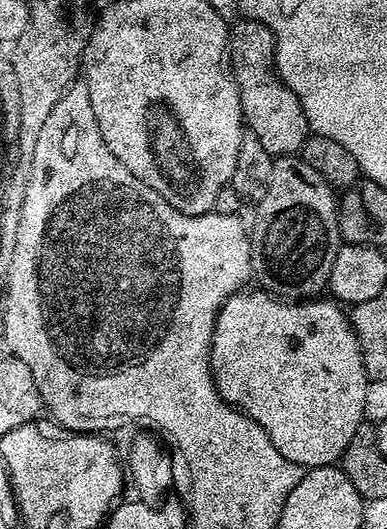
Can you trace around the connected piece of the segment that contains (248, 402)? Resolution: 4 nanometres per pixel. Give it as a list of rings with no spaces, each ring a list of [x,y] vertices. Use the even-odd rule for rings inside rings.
[[[244,289],[235,292],[226,299],[219,311],[211,339],[211,375],[215,379],[215,387],[226,403],[239,408],[250,419],[257,421],[257,425],[261,425],[261,429],[265,429],[265,433],[269,433],[269,441],[273,441],[273,445],[277,449],[277,453],[281,453],[281,457],[293,461],[304,469],[338,464],[342,460],[349,441],[353,441],[353,433],[357,433],[359,426],[365,422],[365,395],[369,382],[367,370],[363,364],[359,338],[355,336],[355,331],[351,327],[348,312],[338,302],[327,297],[316,297],[306,301],[288,301],[272,295],[269,291],[251,290]]]

